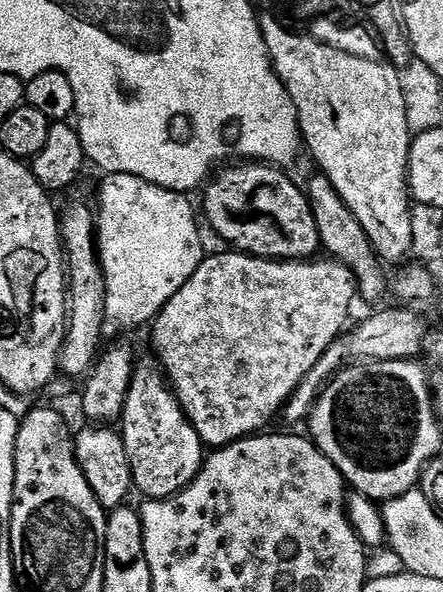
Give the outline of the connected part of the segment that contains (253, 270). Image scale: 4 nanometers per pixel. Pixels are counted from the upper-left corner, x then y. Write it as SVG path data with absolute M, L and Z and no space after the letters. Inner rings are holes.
M235 249L223 250L227 251L221 252L220 255L208 254L202 265L193 273L193 277L189 277L189 281L185 281L185 285L181 285L179 292L159 310L159 314L153 320L155 332L151 335L152 341L155 342L155 351L159 354L158 362L166 374L175 396L179 398L183 412L187 414L187 419L193 425L193 429L197 429L204 445L211 449L227 447L231 443L237 442L238 439L260 434L266 428L263 426L274 415L278 416L282 412L287 405L287 400L297 389L297 385L301 385L305 373L309 373L309 369L313 369L313 365L317 365L317 361L321 361L321 357L327 352L329 345L333 345L335 340L344 334L345 328L348 326L347 318L351 315L351 302L356 302L357 299L355 275L337 259L312 257L302 261L280 261L261 259L254 255L240 253Z

